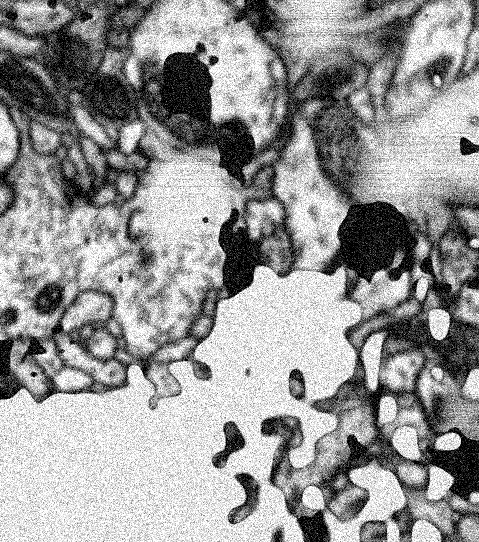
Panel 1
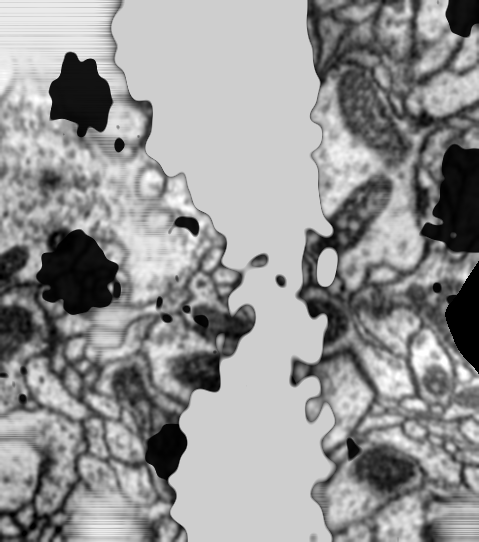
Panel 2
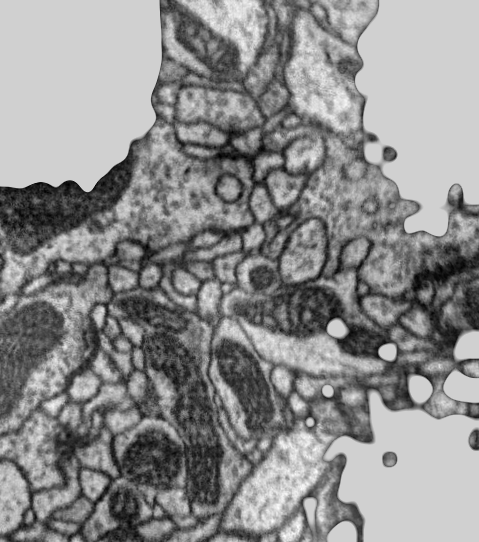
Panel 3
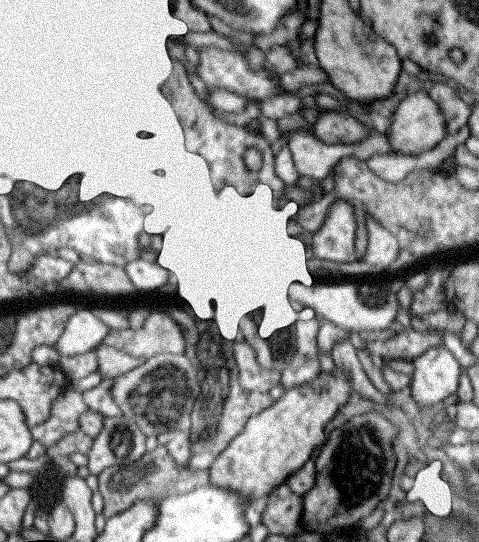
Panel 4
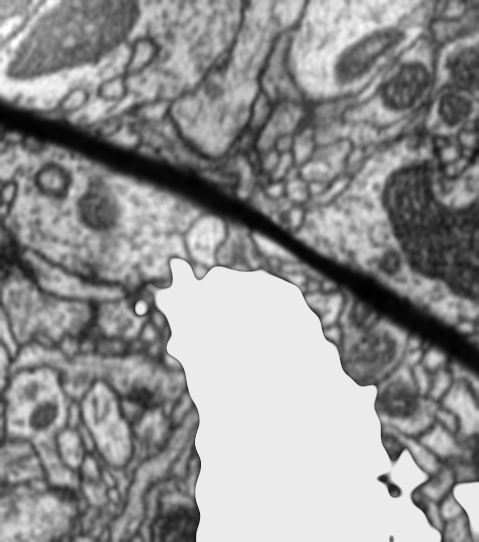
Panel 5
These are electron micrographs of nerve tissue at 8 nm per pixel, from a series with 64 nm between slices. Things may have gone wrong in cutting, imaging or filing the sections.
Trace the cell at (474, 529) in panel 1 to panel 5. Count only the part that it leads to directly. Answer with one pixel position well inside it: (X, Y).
(72, 452)

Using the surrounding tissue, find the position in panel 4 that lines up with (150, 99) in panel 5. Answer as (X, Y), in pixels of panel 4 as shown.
(419, 57)

